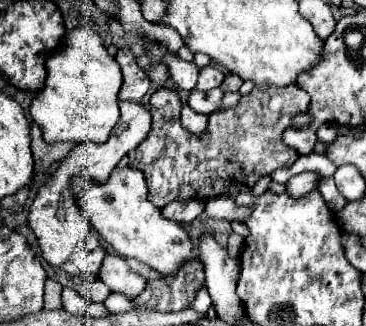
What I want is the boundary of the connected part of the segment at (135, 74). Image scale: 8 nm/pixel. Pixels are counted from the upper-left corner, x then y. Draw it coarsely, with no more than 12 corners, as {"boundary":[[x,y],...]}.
{"boundary":[[130,48],[116,60],[124,74],[120,100],[142,100],[150,78],[136,64]]}

